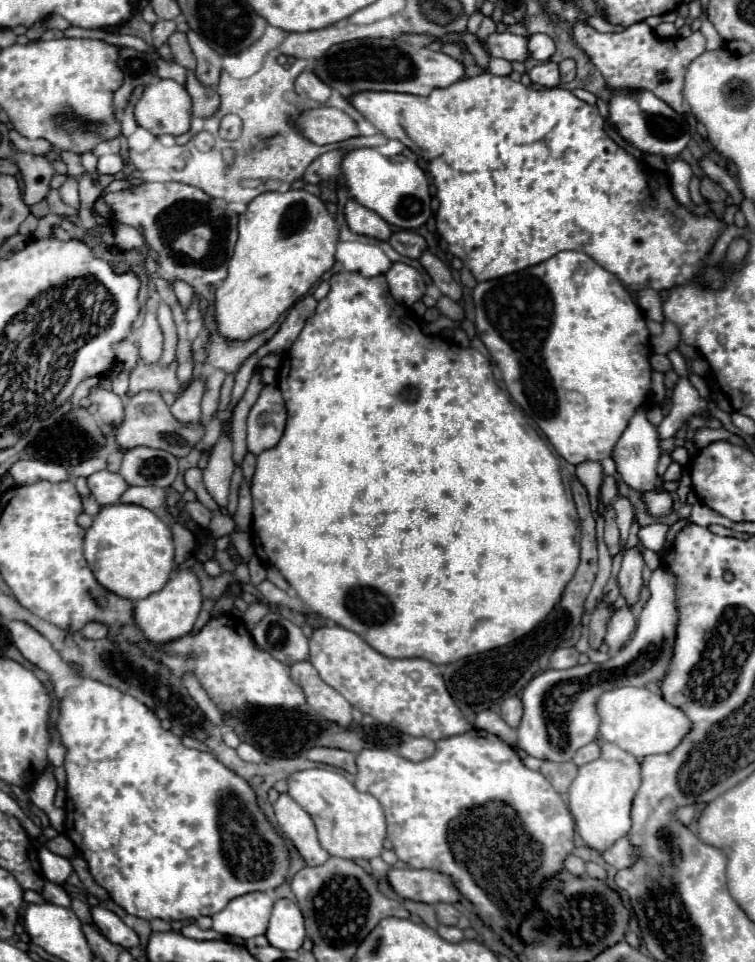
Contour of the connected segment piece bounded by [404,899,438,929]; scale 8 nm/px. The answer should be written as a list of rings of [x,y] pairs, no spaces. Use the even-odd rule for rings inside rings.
[[[406,899],[406,901],[404,901],[404,907],[406,907],[412,915],[418,915],[428,927],[432,927],[432,929],[438,927],[436,913],[434,913],[434,907],[432,907],[432,905],[428,905],[428,903],[416,903],[416,901]]]

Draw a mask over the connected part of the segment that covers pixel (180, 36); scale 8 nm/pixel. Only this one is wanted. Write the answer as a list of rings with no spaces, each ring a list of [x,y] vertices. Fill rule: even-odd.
[[[180,31],[172,33],[170,39],[168,39],[168,45],[170,45],[170,49],[172,49],[174,59],[176,59],[182,67],[186,67],[186,69],[190,69],[190,71],[196,69],[196,59],[194,59],[194,55],[192,55],[192,49],[190,49],[188,39],[186,39],[184,33],[180,33]]]

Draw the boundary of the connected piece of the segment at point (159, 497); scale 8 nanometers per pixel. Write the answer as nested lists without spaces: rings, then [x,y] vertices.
[[[154,485],[148,487],[128,487],[124,491],[124,495],[120,497],[120,503],[134,503],[134,505],[142,505],[146,509],[156,509],[160,505],[164,505],[166,501],[166,489],[154,489]]]

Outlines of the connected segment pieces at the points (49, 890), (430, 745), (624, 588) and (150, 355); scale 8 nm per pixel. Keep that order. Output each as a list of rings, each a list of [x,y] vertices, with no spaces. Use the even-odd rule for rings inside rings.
[[[46,879],[46,883],[44,883],[42,897],[44,897],[46,901],[54,903],[54,905],[68,905],[68,903],[70,903],[68,893],[64,891],[64,887],[62,887],[62,885],[56,885],[56,883],[48,881],[48,879]],[[60,895],[64,895],[64,897],[60,897]]]
[[[412,737],[412,739],[406,739],[404,743],[400,743],[398,751],[400,751],[400,757],[404,757],[408,761],[424,761],[426,757],[434,755],[436,745],[432,739]]]
[[[628,549],[628,551],[624,553],[622,567],[620,567],[620,573],[618,573],[620,593],[622,593],[622,597],[626,599],[628,607],[632,607],[634,603],[638,603],[638,599],[640,599],[640,591],[642,591],[642,587],[644,587],[642,567],[644,567],[642,553],[638,553],[636,549]]]
[[[152,299],[146,301],[146,319],[136,335],[138,335],[142,359],[146,359],[148,363],[158,361],[162,355],[162,331],[156,319],[156,305]]]

